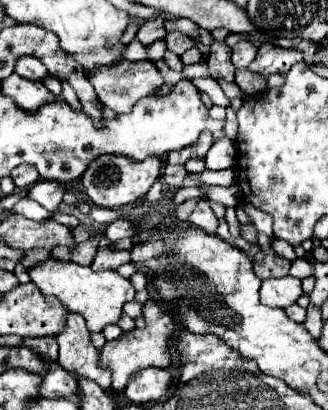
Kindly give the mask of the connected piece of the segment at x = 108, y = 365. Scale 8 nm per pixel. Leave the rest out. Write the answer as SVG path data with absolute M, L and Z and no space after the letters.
M149 299L145 303L145 307L151 307L151 309L143 309L143 317L145 317L145 323L147 327L143 331L139 329L133 329L129 333L123 333L119 339L115 341L109 341L105 343L105 347L99 351L99 361L97 365L101 369L109 369L113 373L113 385L109 389L109 393L121 393L131 377L133 371L139 371L143 367L169 367L171 365L171 357L169 357L169 351L167 351L167 339L175 327L173 323L173 317L171 313L167 311L165 305L159 305L157 301Z

